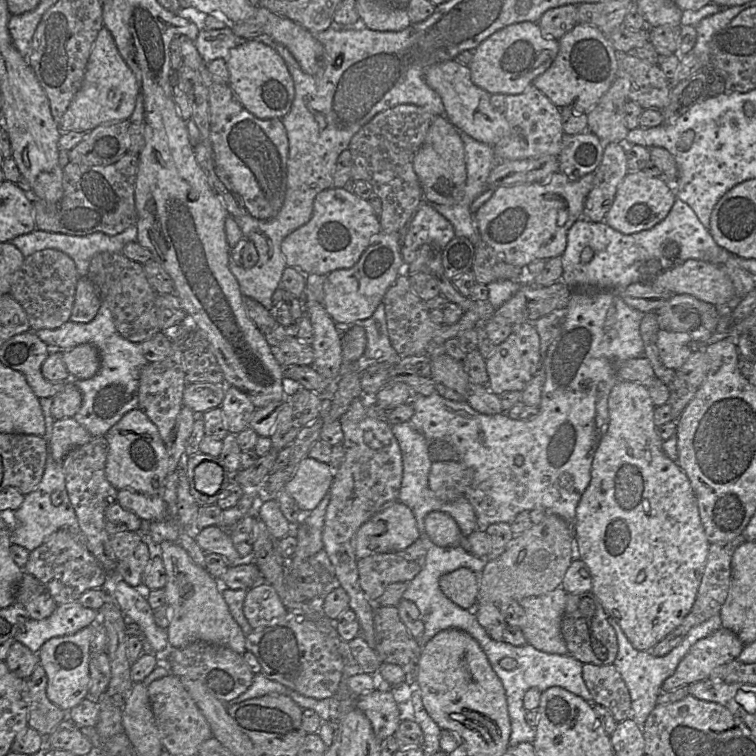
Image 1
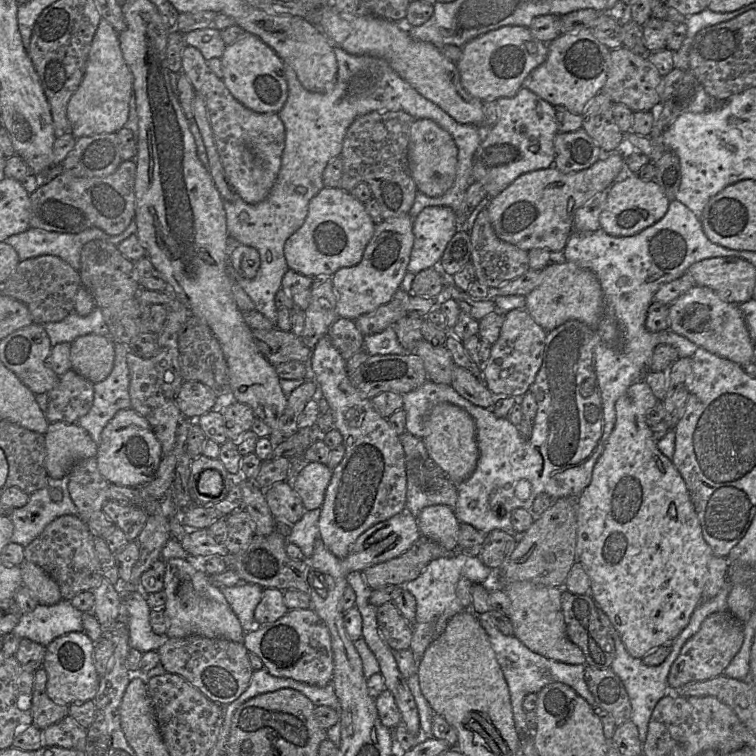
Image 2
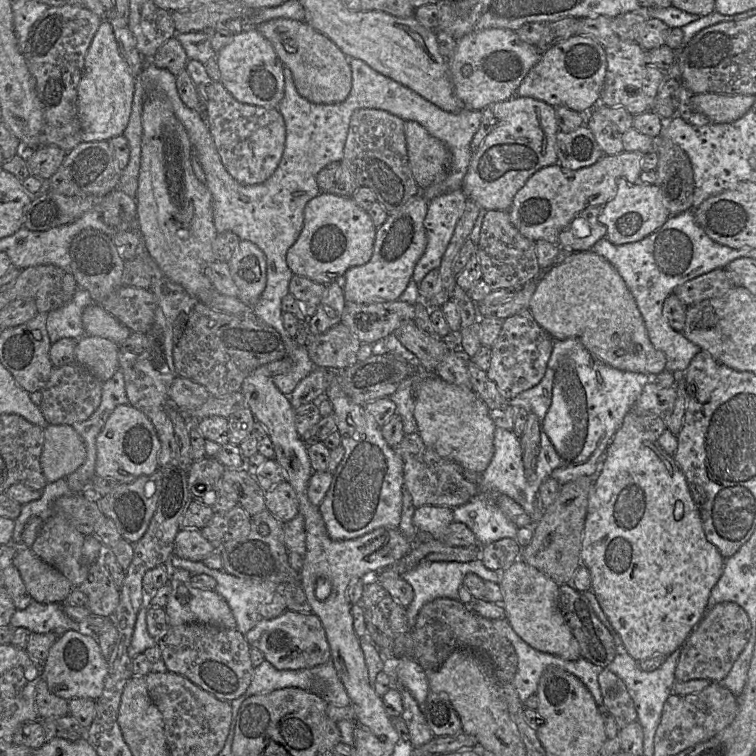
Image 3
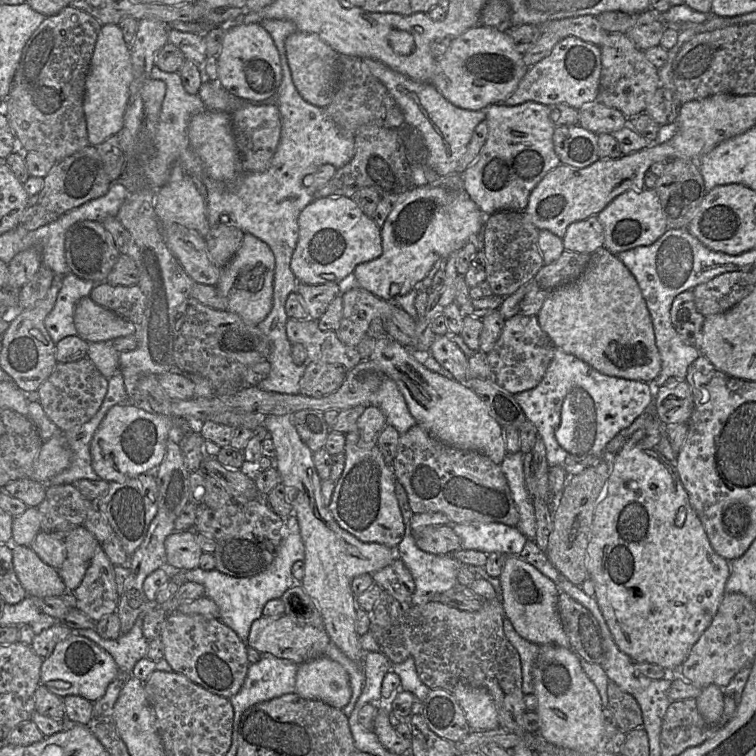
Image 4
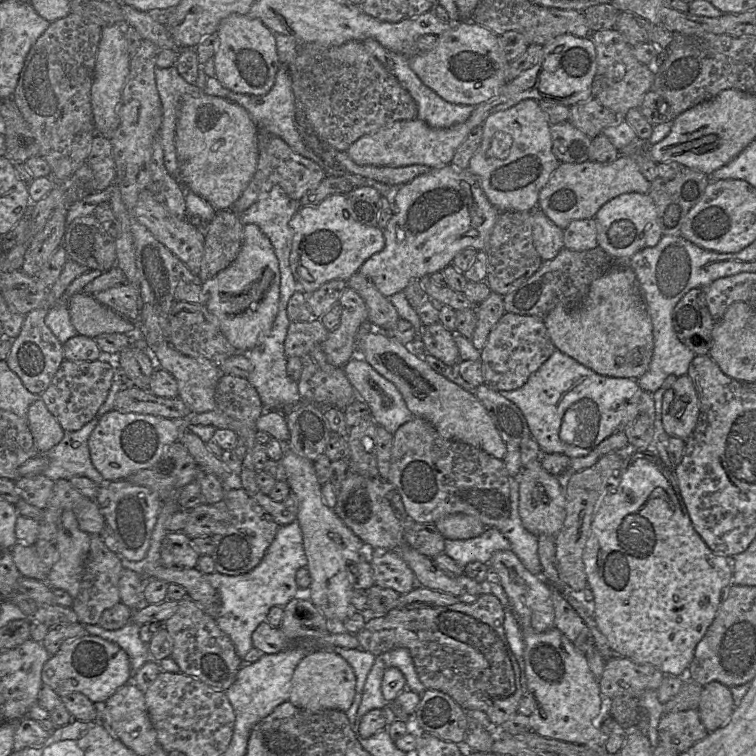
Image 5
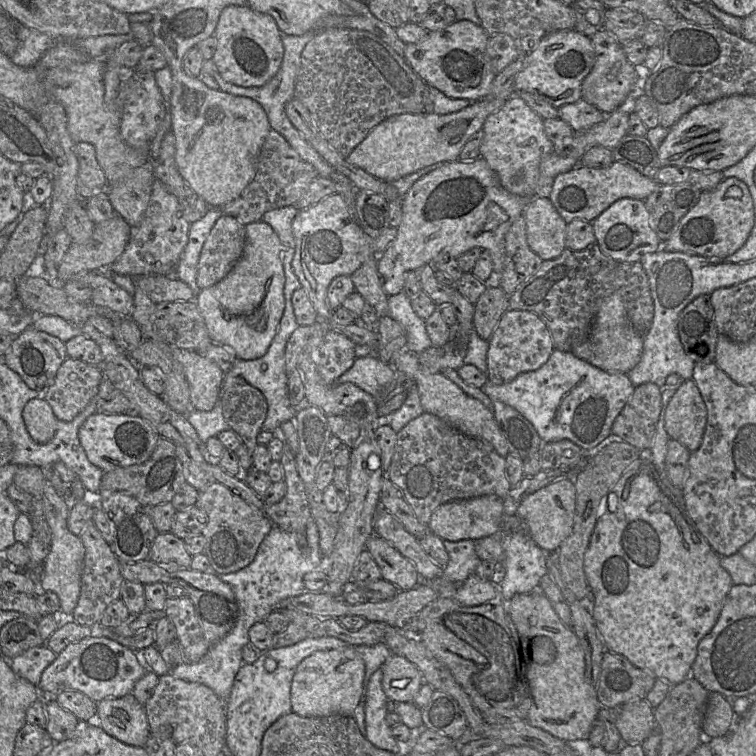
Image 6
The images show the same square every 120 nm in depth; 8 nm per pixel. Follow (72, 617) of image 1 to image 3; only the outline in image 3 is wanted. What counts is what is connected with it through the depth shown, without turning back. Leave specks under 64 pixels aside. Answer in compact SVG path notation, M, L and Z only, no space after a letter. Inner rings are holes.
M32 601L24 610L16 610L10 620L13 629L25 628L31 633L54 633L58 637L72 630L81 631L81 625L70 619L60 603Z

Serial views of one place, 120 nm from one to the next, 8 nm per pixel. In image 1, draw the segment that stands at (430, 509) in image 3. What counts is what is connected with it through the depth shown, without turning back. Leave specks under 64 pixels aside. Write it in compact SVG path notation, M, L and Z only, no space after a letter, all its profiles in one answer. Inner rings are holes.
M432 511L425 517L425 531L431 541L440 547L456 547L461 545L471 553L467 538L464 538L461 530L453 517L441 511Z

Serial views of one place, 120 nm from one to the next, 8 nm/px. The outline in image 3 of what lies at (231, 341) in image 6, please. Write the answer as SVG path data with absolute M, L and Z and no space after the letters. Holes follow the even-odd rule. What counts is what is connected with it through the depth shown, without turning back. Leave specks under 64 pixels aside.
M240 240L232 258L227 262L239 295L248 306L254 305L266 286L266 257L253 242Z

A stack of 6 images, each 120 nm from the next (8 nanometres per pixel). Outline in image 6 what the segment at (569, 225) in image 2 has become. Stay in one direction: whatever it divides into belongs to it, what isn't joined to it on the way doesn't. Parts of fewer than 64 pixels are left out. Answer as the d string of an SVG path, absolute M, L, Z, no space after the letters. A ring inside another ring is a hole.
M614 161L606 168L579 164L555 178L549 199L567 224L574 219L592 222L615 201L621 198L645 200L659 185L655 178L644 176L634 167L621 162Z

